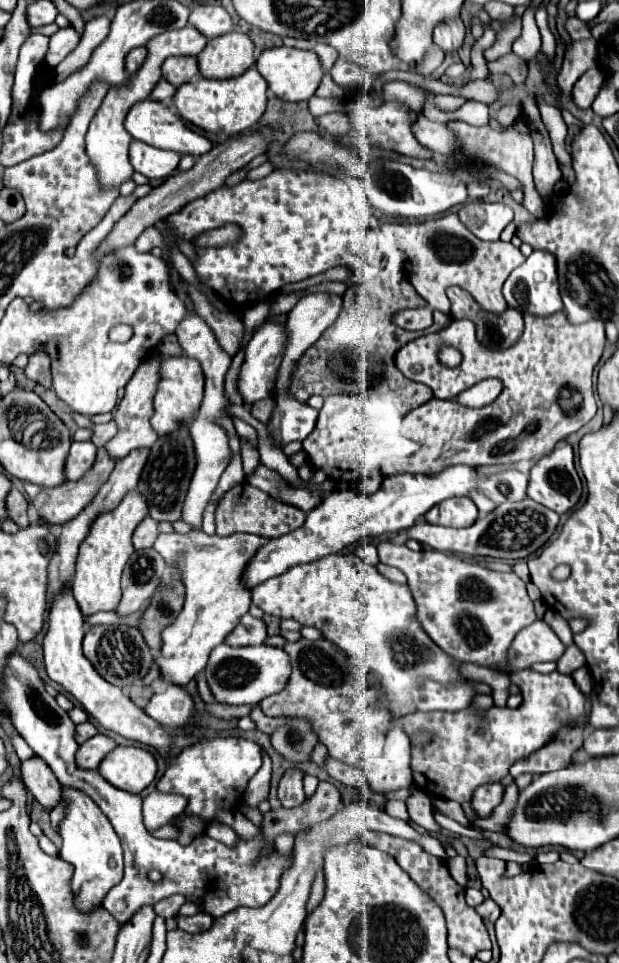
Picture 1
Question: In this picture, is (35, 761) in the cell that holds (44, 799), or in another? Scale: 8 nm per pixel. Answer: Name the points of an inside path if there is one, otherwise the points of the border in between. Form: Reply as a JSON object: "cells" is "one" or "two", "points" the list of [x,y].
{"cells":"one","points":[[40,794]]}

